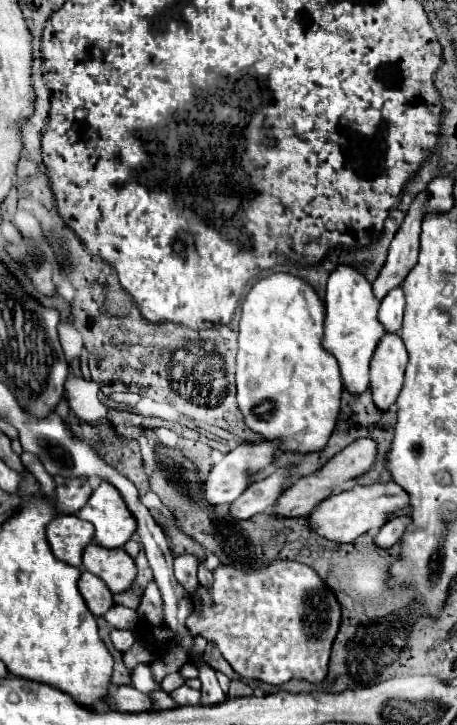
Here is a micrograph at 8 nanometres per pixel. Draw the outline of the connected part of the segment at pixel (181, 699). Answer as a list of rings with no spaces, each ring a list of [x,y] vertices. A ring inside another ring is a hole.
[[[188,685],[178,687],[176,691],[170,693],[170,697],[178,703],[178,705],[190,705],[190,703],[200,703],[200,691],[190,689]]]

